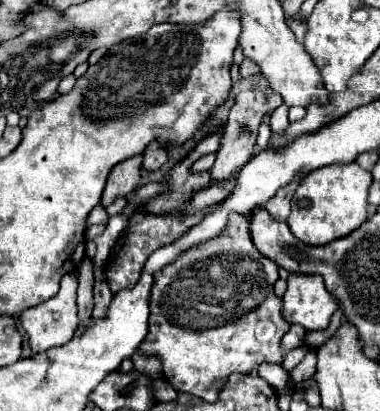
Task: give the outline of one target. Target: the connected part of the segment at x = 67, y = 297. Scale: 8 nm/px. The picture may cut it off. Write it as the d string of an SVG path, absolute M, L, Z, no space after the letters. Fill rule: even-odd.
M74 272L72 274L64 274L62 282L60 282L60 292L54 298L46 300L46 302L42 302L38 306L26 308L20 314L20 324L28 334L28 342L30 342L32 352L42 352L42 350L48 350L48 348L54 348L54 346L62 346L74 336L74 332L78 328L76 290L78 290L78 280L76 280Z

